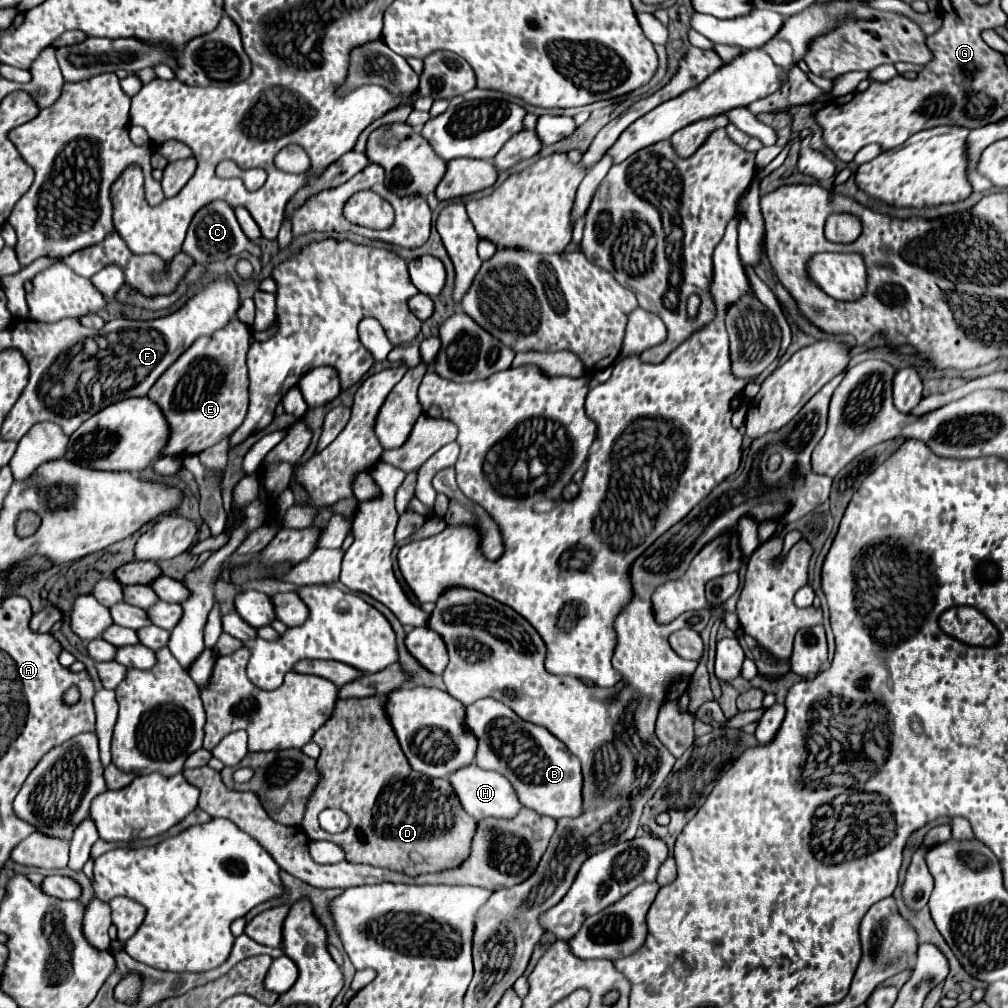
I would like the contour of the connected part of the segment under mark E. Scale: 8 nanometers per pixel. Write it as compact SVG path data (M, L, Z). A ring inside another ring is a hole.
M236 317L210 337L198 339L168 367L168 371L152 385L148 397L168 417L172 439L164 455L190 455L220 443L232 435L244 421L248 411L248 367L246 351L252 331Z

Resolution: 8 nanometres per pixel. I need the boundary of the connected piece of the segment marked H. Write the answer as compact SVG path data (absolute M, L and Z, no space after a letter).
M472 765L472 767L464 767L456 773L452 773L448 777L448 781L452 783L454 791L458 793L460 797L460 803L464 805L464 809L468 811L468 815L472 815L474 819L486 819L486 817L498 817L498 819L514 819L520 809L522 809L522 803L512 787L512 783L496 773L496 771L486 771L486 769L480 769L478 765Z

